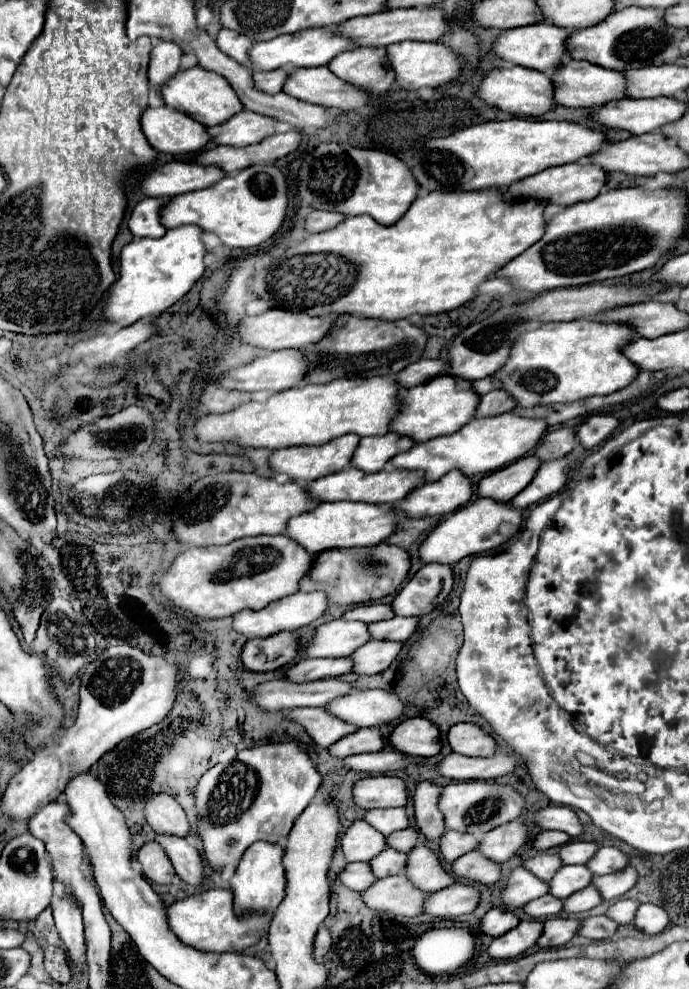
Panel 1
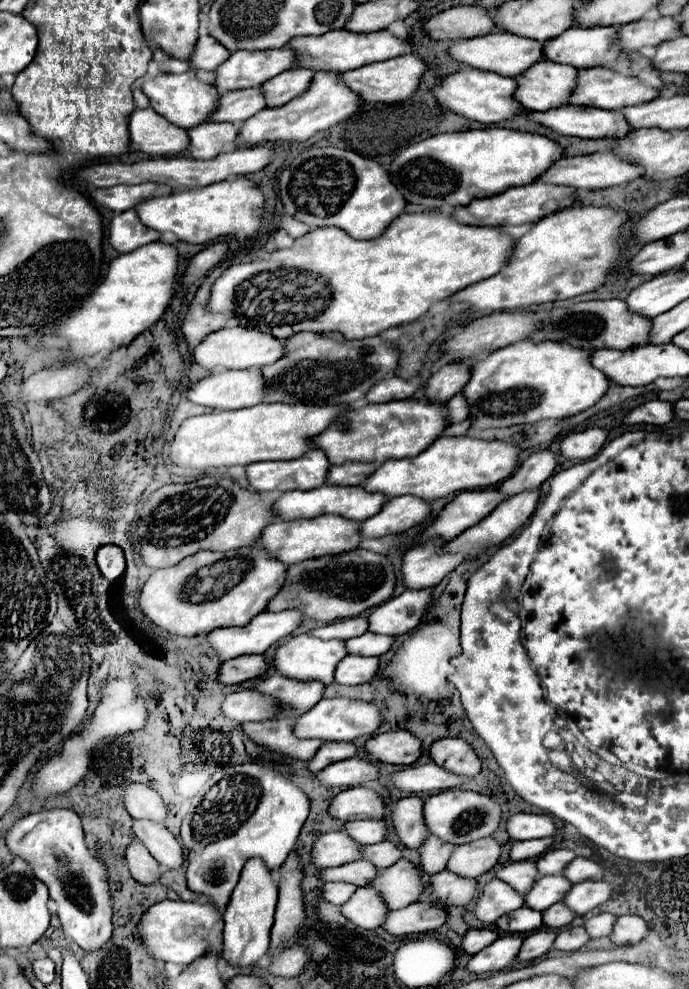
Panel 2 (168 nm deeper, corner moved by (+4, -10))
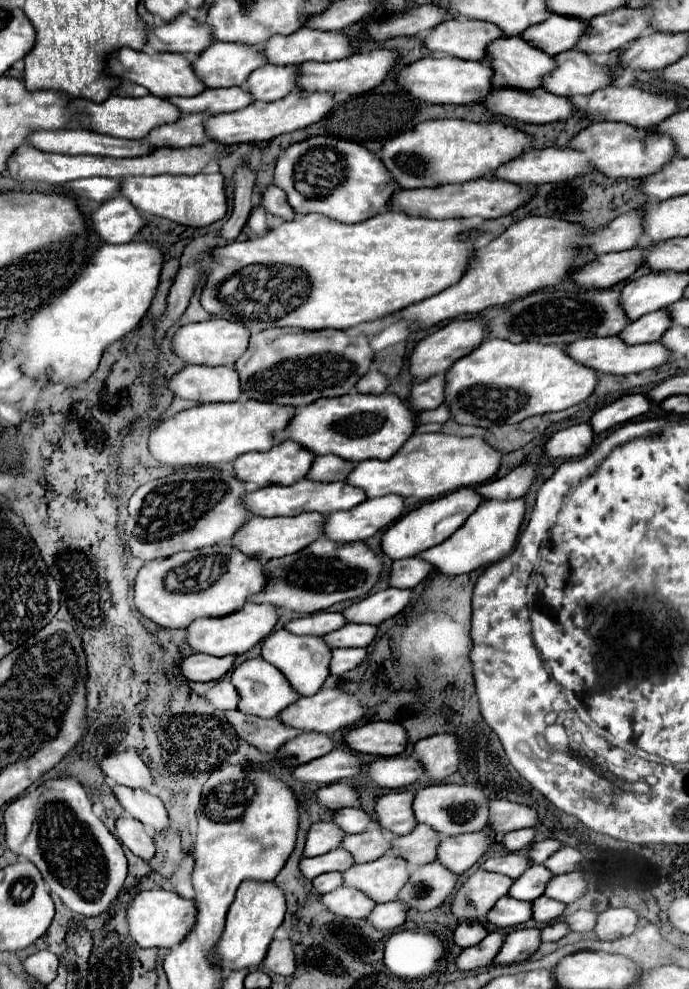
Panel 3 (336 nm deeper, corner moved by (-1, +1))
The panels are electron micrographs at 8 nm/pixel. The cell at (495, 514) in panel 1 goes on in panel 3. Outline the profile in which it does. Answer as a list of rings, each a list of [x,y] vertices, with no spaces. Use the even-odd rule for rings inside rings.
[[[418,557],[394,561],[392,569],[390,569],[390,587],[414,589],[420,581],[424,581],[428,577],[430,571],[432,571],[432,565],[428,565],[426,561],[422,561]]]

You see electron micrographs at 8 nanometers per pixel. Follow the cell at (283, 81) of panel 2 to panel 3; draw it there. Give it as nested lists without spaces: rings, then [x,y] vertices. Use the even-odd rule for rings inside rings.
[[[266,63],[252,71],[242,87],[250,91],[254,101],[278,101],[296,89],[296,67]]]

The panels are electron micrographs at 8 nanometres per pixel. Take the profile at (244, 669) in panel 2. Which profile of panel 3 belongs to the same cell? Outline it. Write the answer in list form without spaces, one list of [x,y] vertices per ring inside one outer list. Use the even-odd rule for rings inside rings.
[[[204,653],[188,655],[180,663],[180,671],[188,681],[216,681],[232,669],[234,657],[212,657]]]

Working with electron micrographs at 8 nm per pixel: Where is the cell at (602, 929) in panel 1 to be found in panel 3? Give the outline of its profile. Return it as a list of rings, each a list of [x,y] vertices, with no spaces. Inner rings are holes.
[[[556,921],[556,923],[546,925],[546,927],[540,931],[540,939],[542,939],[542,941],[558,941],[558,939],[562,939],[566,933],[568,933],[566,923],[564,923],[564,921]]]

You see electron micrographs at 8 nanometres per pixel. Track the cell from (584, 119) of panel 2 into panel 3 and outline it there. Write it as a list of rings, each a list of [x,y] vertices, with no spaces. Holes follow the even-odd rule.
[[[492,89],[482,105],[494,115],[504,115],[522,123],[552,123],[568,119],[574,113],[574,105],[568,97],[550,95],[544,89],[534,89],[534,93],[522,93],[520,89]]]

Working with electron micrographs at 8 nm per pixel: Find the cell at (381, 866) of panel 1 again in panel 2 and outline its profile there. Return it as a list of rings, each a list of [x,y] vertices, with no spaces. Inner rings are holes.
[[[355,860],[337,868],[327,868],[321,870],[321,878],[325,882],[351,882],[355,886],[365,886],[369,884],[369,880],[373,880],[373,876],[377,876],[377,868],[373,868],[373,864],[369,864],[367,860]]]

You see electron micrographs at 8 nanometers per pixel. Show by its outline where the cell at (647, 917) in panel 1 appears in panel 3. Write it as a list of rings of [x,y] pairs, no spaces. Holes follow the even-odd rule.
[[[628,907],[606,909],[604,913],[598,915],[594,935],[596,939],[602,939],[602,941],[614,941],[618,937],[626,937],[634,933],[636,923],[638,923],[638,915]]]

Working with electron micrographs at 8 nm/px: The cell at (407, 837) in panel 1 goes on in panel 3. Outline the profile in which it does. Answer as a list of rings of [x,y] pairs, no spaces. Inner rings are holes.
[[[368,829],[364,833],[346,835],[342,839],[342,849],[346,849],[356,863],[368,863],[382,857],[390,849],[390,839],[382,829]]]

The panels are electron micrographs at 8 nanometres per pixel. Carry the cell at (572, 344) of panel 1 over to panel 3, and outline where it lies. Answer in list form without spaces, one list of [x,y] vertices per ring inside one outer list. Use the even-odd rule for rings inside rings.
[[[486,339],[478,349],[468,353],[466,357],[458,359],[446,371],[446,385],[444,385],[444,403],[450,409],[452,421],[460,425],[476,425],[490,429],[494,425],[504,423],[520,423],[526,417],[544,415],[552,411],[562,411],[572,405],[584,401],[596,387],[596,373],[578,365],[570,359],[560,345],[542,345],[536,341],[526,343],[510,343],[506,339]]]

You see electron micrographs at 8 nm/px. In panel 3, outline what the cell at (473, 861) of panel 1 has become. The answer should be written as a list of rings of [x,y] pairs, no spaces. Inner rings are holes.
[[[438,861],[422,865],[400,889],[398,901],[402,901],[408,909],[432,911],[444,903],[456,885],[456,879],[458,877],[452,871],[444,869]]]

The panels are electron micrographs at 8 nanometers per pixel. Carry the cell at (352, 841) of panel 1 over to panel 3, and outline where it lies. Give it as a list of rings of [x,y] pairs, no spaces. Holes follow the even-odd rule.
[[[332,821],[328,823],[314,823],[306,833],[306,847],[304,857],[316,857],[324,855],[336,847],[340,847],[340,841],[344,839],[344,831],[338,829]]]

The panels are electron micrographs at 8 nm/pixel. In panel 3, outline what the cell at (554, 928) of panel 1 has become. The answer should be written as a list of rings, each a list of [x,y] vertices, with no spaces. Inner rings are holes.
[[[520,929],[512,931],[504,937],[502,949],[494,957],[498,965],[510,965],[518,961],[526,961],[540,945],[540,931],[538,929]]]

